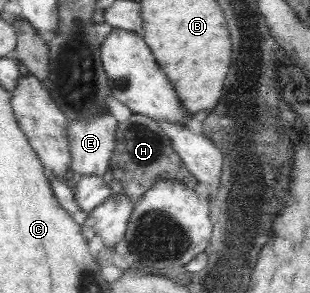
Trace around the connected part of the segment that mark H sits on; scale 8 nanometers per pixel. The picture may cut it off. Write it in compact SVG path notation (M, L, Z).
M132 113L128 119L117 123L116 143L108 161L112 178L120 183L121 192L134 206L152 184L158 180L176 180L188 189L196 187L197 181L190 177L179 158L169 145L168 138L162 134L158 124L150 118Z

